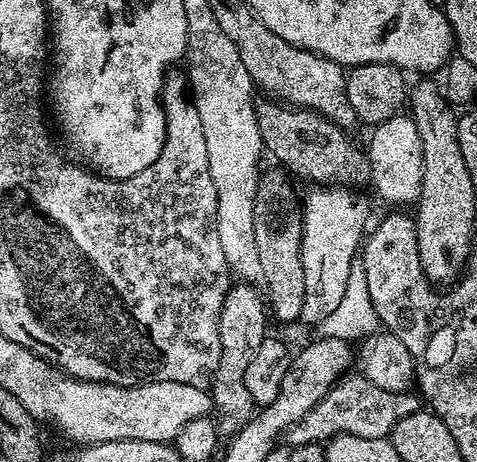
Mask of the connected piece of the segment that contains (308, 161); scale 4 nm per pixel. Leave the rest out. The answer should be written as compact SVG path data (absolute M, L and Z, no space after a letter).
M259 100L255 104L257 128L261 128L263 149L276 158L280 167L319 188L360 188L371 180L371 161L346 138L344 127L323 118L316 110L288 106L278 100Z

